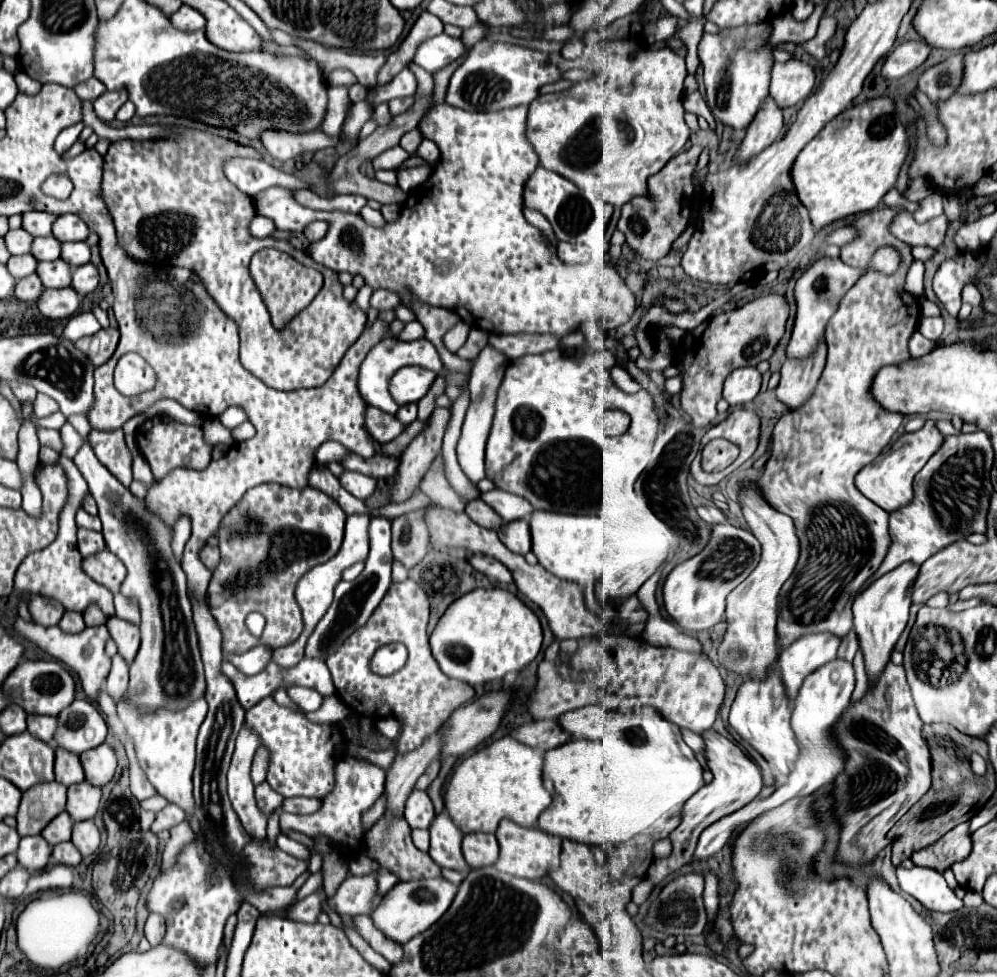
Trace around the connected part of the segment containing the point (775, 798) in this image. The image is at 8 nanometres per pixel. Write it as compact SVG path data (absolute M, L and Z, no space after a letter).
M829 661L829 665L823 665L821 669L815 669L809 677L805 677L797 697L795 697L795 705L793 705L793 717L791 717L791 727L797 735L799 741L799 759L795 761L787 783L775 787L775 791L769 797L757 797L753 799L749 805L745 805L745 809L739 809L739 813L729 813L729 817L721 817L721 821L717 825L711 825L709 829L705 829L705 833L701 833L699 837L699 845L695 849L695 859L709 859L713 853L717 853L733 835L733 831L737 831L739 827L751 823L755 817L759 817L761 813L775 809L779 805L783 805L789 799L795 797L805 797L815 793L817 789L829 785L829 781L833 781L837 777L837 773L841 773L843 767L843 749L833 741L831 737L831 727L835 725L835 721L841 717L841 713L847 709L851 693L855 689L855 669L853 663L849 661Z

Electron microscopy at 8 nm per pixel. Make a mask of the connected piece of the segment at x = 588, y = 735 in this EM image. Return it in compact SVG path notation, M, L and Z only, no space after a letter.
M585 705L563 713L557 721L561 721L561 729L565 729L571 739L601 739L607 719L609 713L603 705Z

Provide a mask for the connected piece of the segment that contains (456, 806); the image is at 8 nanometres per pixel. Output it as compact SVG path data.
M511 737L497 739L455 767L443 795L445 809L463 833L495 833L501 819L511 819L521 827L533 827L541 811L551 803L551 795L545 791L541 775L541 749L527 747Z

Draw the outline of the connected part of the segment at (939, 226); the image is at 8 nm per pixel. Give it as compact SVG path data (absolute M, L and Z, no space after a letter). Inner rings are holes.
M903 209L897 213L893 225L889 225L889 233L895 233L897 239L901 239L903 243L915 247L915 245L925 245L925 247L939 247L943 243L945 237L945 229L947 229L947 215L941 213L941 217L935 217L933 221L927 223L917 223L913 219L913 215Z

